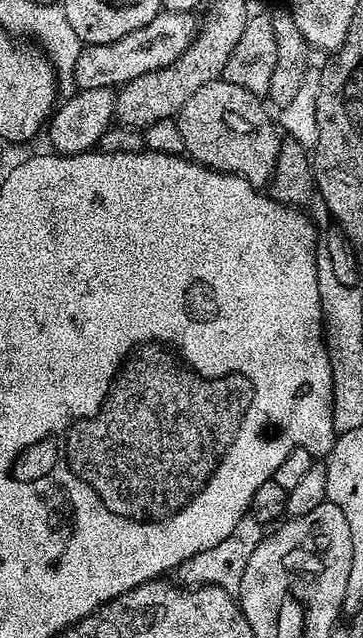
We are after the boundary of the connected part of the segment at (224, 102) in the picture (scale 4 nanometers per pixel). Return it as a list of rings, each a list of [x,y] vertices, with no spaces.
[[[220,78],[215,83],[196,89],[184,109],[180,109],[176,122],[189,158],[213,171],[239,175],[253,187],[261,188],[271,182],[278,156],[280,131],[275,120],[262,108],[263,100]]]

